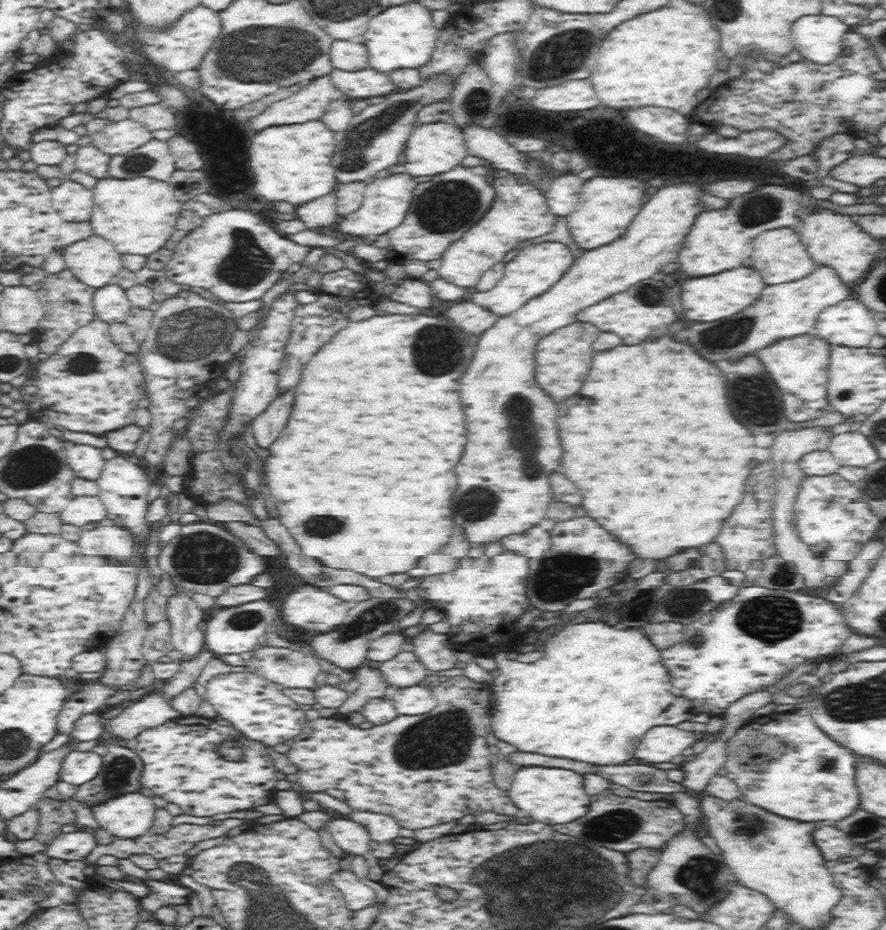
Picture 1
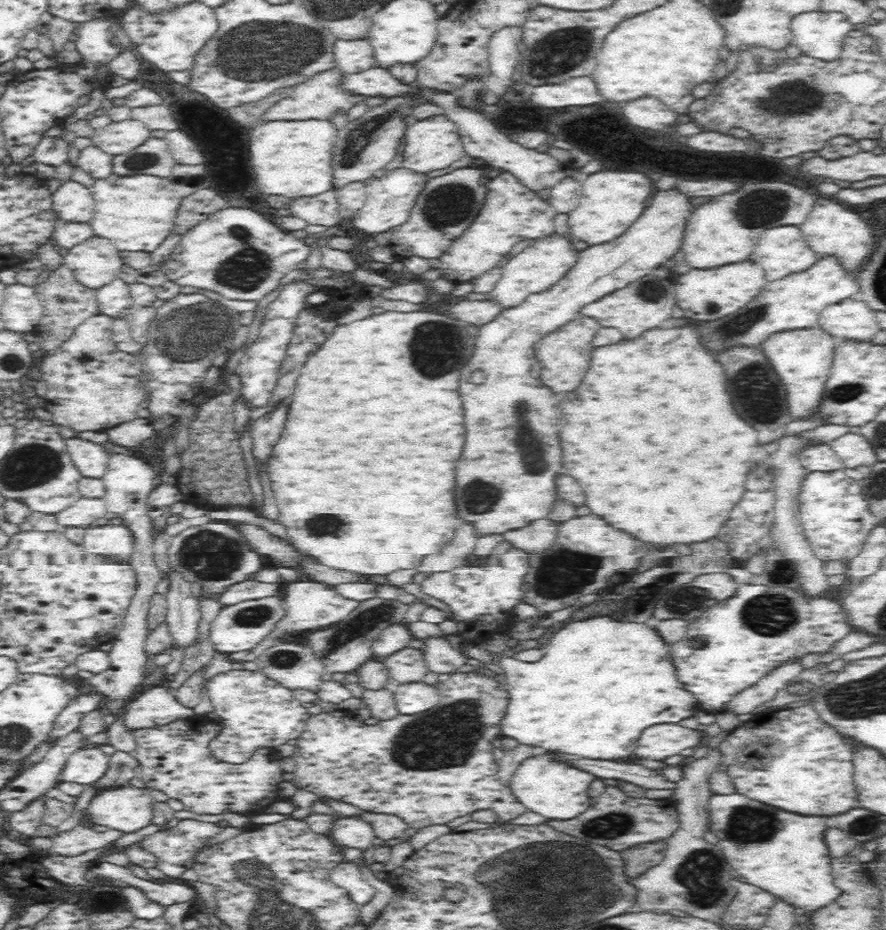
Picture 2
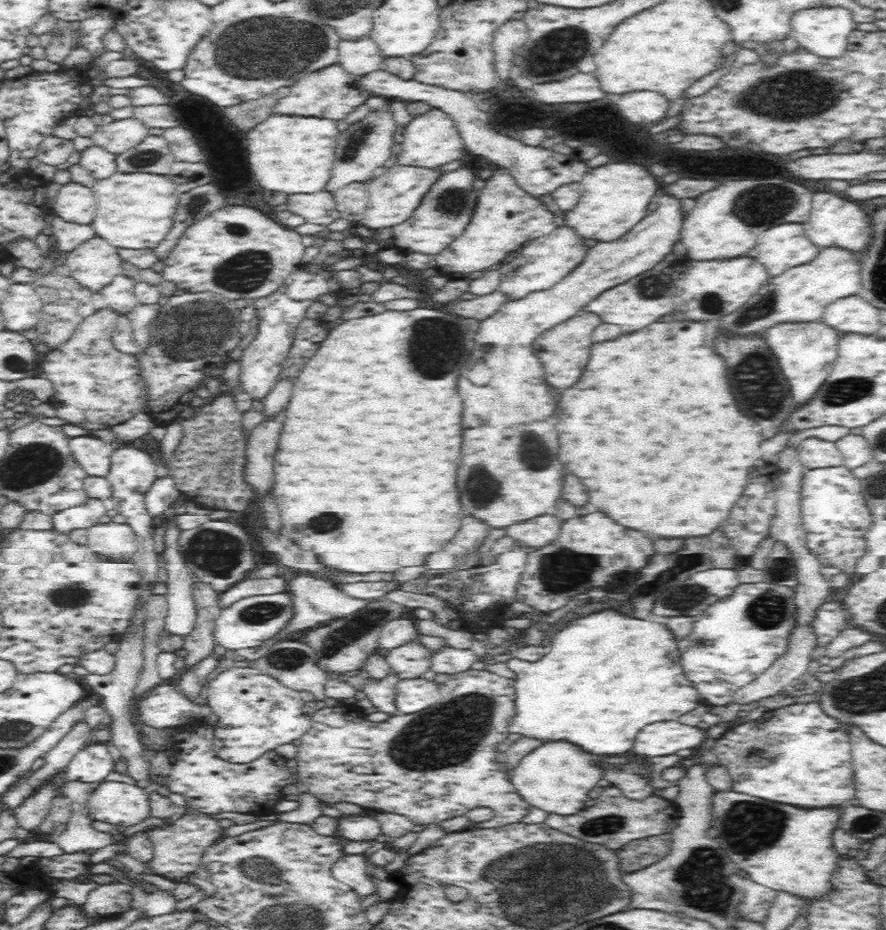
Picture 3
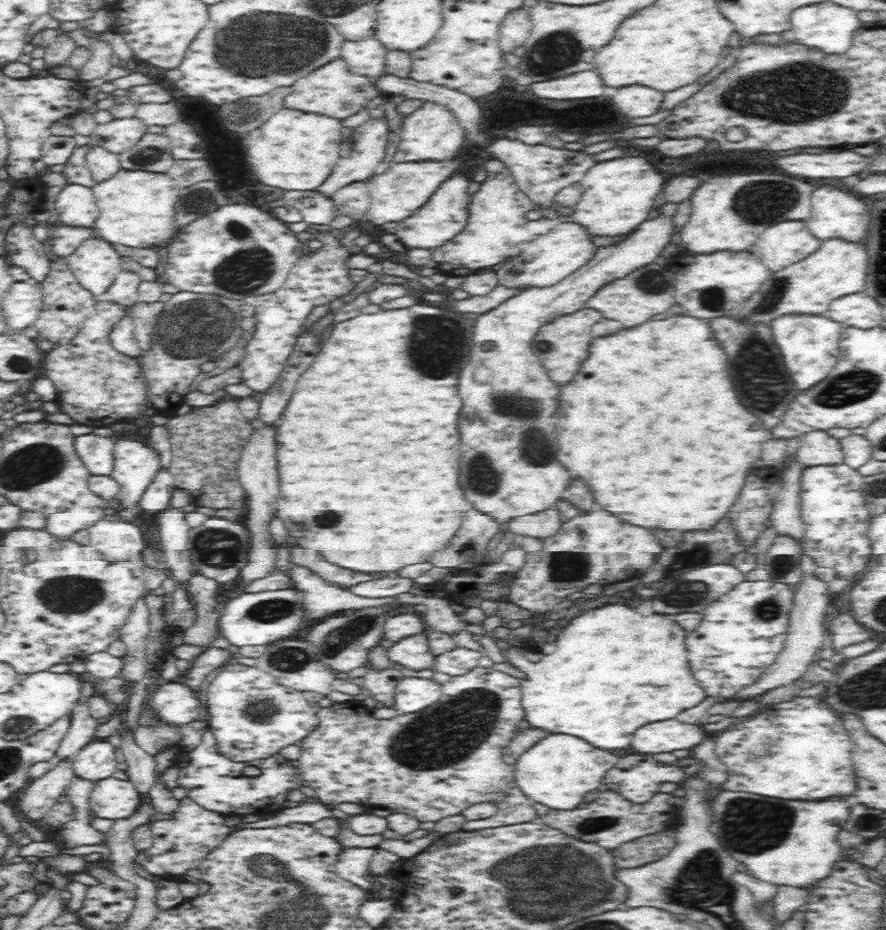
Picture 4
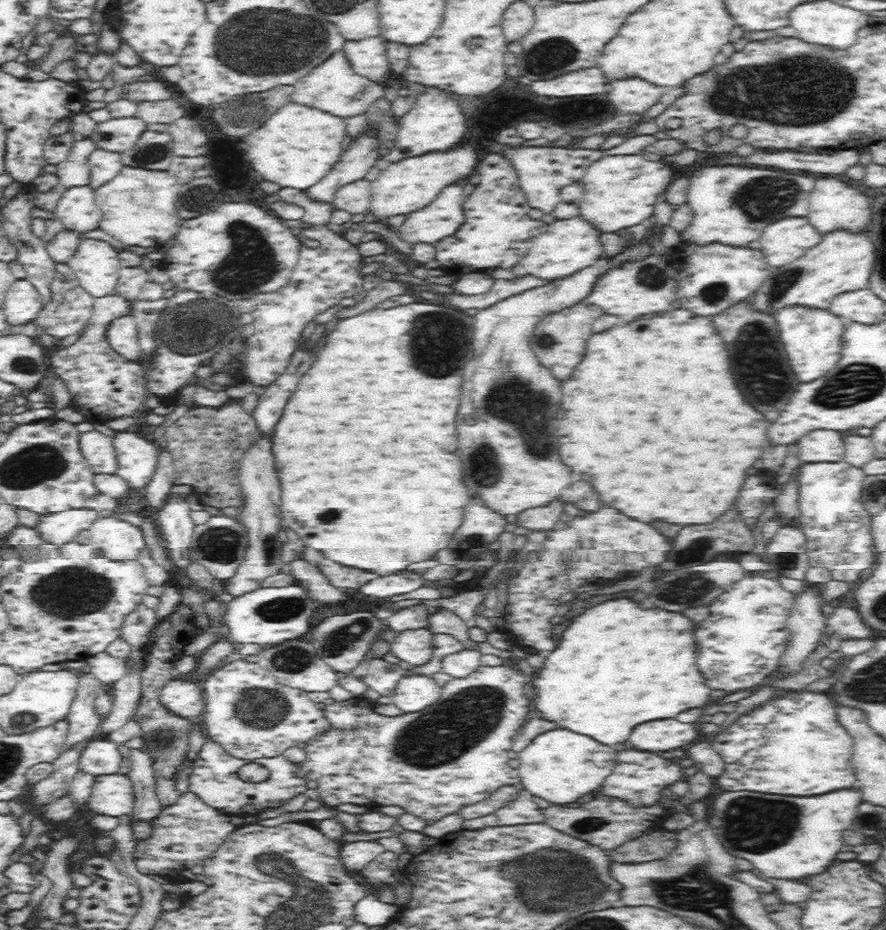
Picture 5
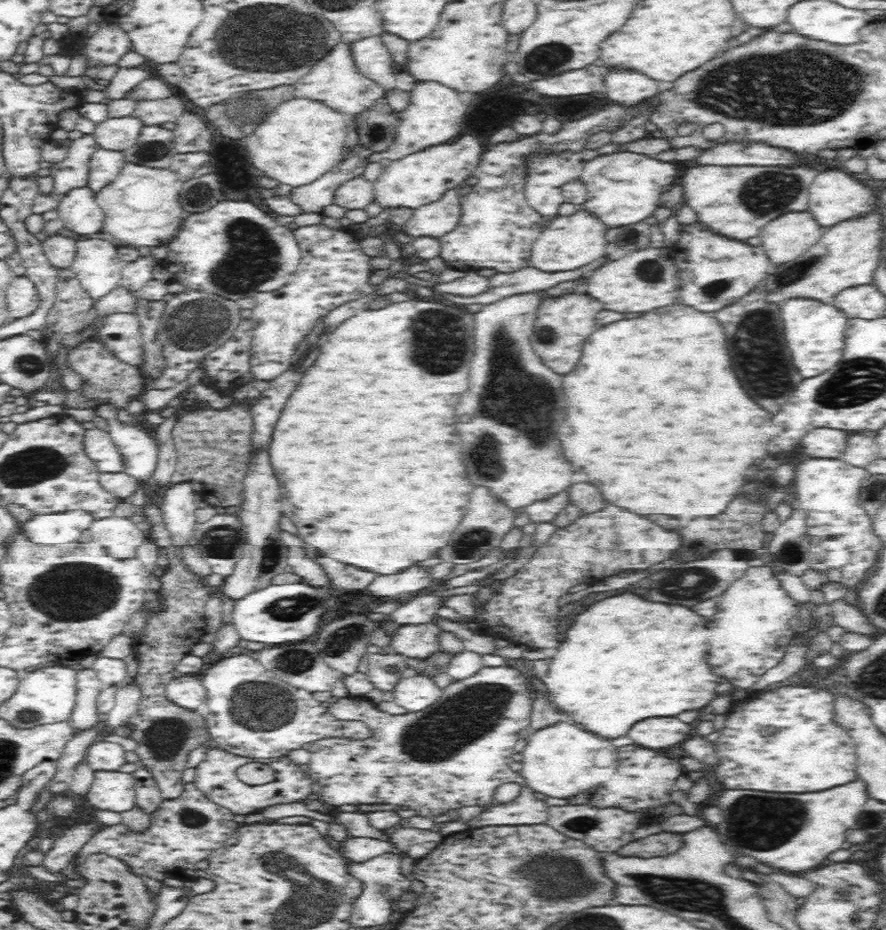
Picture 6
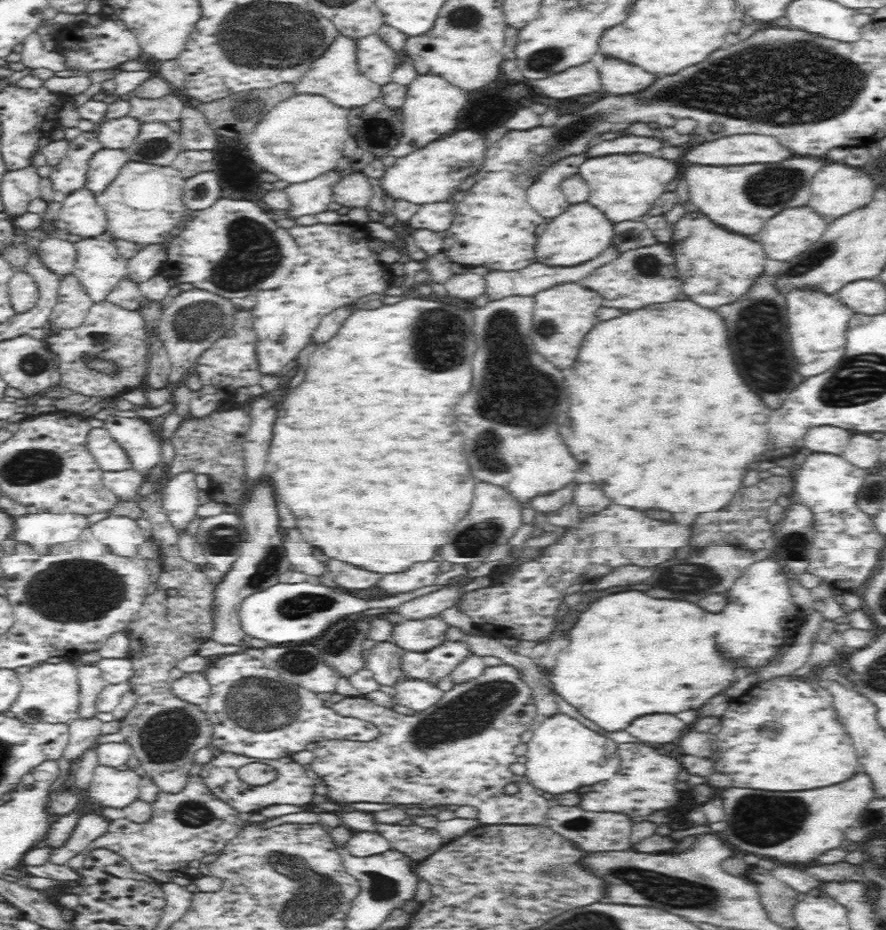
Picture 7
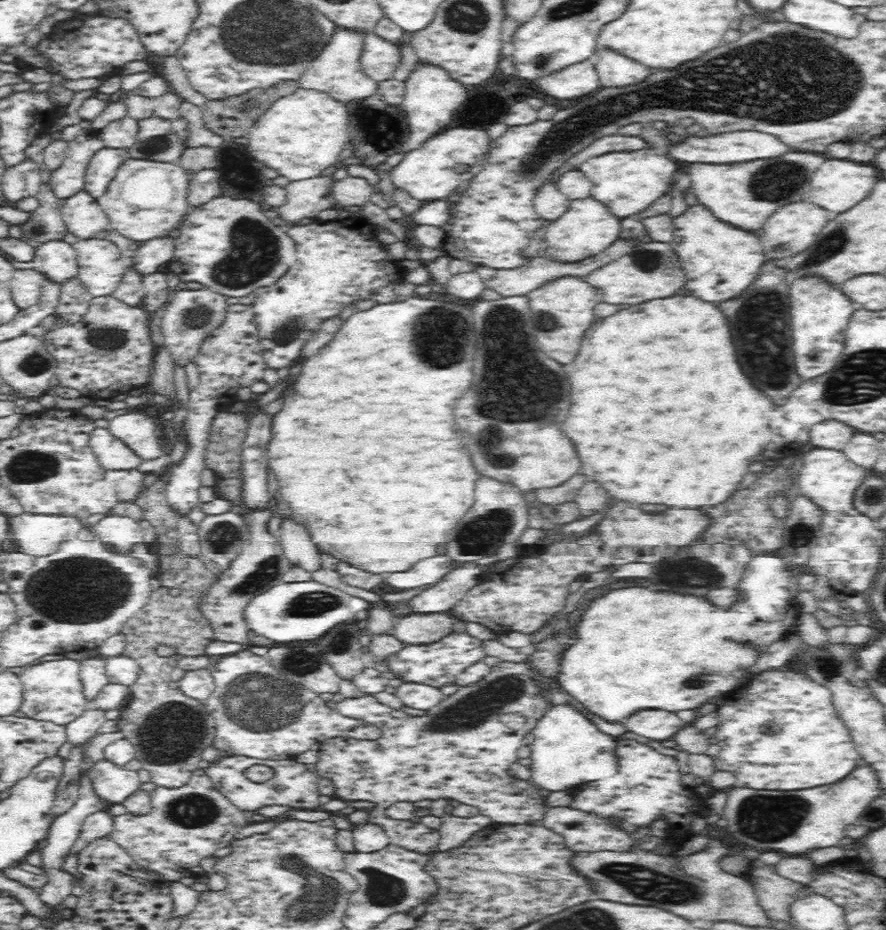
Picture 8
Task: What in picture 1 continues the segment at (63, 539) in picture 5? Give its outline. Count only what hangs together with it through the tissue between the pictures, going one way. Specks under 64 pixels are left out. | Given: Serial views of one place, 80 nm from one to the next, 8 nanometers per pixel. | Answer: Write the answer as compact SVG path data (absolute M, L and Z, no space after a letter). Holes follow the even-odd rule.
M99 495L74 496L68 506L60 513L60 518L64 524L84 526L90 522L106 520L108 514L109 512Z

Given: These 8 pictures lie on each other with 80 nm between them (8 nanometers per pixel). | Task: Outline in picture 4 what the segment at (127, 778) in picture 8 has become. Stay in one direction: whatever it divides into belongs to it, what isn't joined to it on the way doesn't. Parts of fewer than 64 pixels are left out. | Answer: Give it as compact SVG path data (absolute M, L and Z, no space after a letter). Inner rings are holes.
M114 777L96 781L89 800L91 816L106 820L128 819L144 804L145 796L132 781Z

